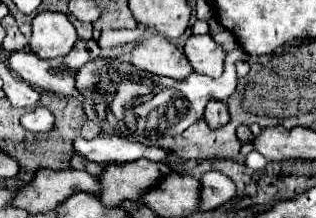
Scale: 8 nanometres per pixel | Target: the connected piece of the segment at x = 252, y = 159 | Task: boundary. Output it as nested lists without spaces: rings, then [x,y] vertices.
[[[254,150],[247,155],[245,165],[255,171],[263,171],[266,167],[266,159]]]

